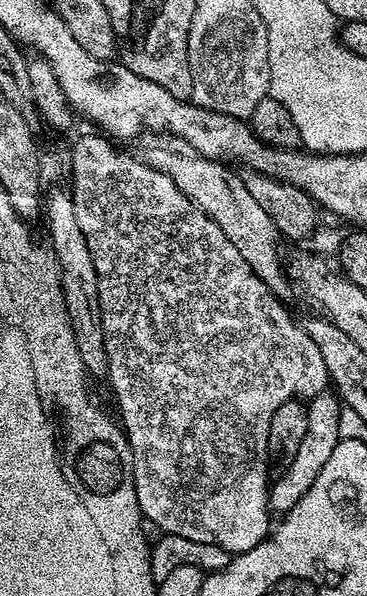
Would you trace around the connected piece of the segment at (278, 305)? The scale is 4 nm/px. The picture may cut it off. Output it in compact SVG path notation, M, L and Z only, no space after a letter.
M97 134L98 136L82 136L70 148L72 162L72 195L74 197L74 205L76 206L76 219L79 222L80 230L84 230L84 238L88 238L88 250L92 254L92 263L96 265L96 278L100 286L100 314L104 322L104 342L106 343L106 357L108 358L108 381L110 380L110 388L114 391L114 400L118 403L118 412L122 415L120 419L120 427L126 434L126 440L130 443L132 450L132 458L134 459L134 485L136 486L136 502L140 506L143 516L152 518L154 522L160 526L163 534L168 536L179 536L180 538L189 538L191 542L208 542L220 546L226 552L237 554L252 550L252 546L256 546L260 541L266 539L272 531L272 516L268 511L270 507L270 490L268 485L271 483L272 475L266 469L268 465L268 422L272 422L272 414L276 414L276 409L279 406L284 406L284 402L295 398L309 398L327 391L330 375L324 366L324 357L320 355L320 349L317 348L316 342L312 342L312 338L306 333L305 327L301 323L297 324L294 321L294 316L285 308L283 301L271 292L259 276L254 275L254 271L248 266L248 262L244 260L244 254L240 254L240 250L236 250L236 246L232 246L232 242L228 240L224 230L220 230L220 226L216 226L216 222L204 211L199 208L185 196L176 186L174 179L162 171L160 168L154 167L153 163L142 160L137 160L134 156L129 156L126 152L118 152L119 145L111 142L105 135Z

